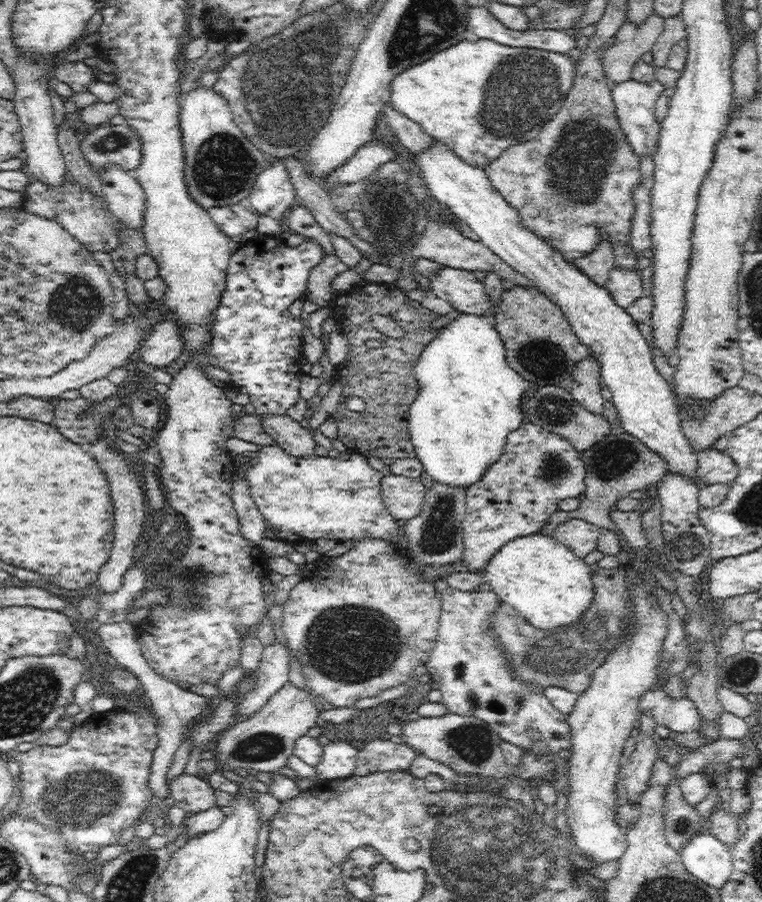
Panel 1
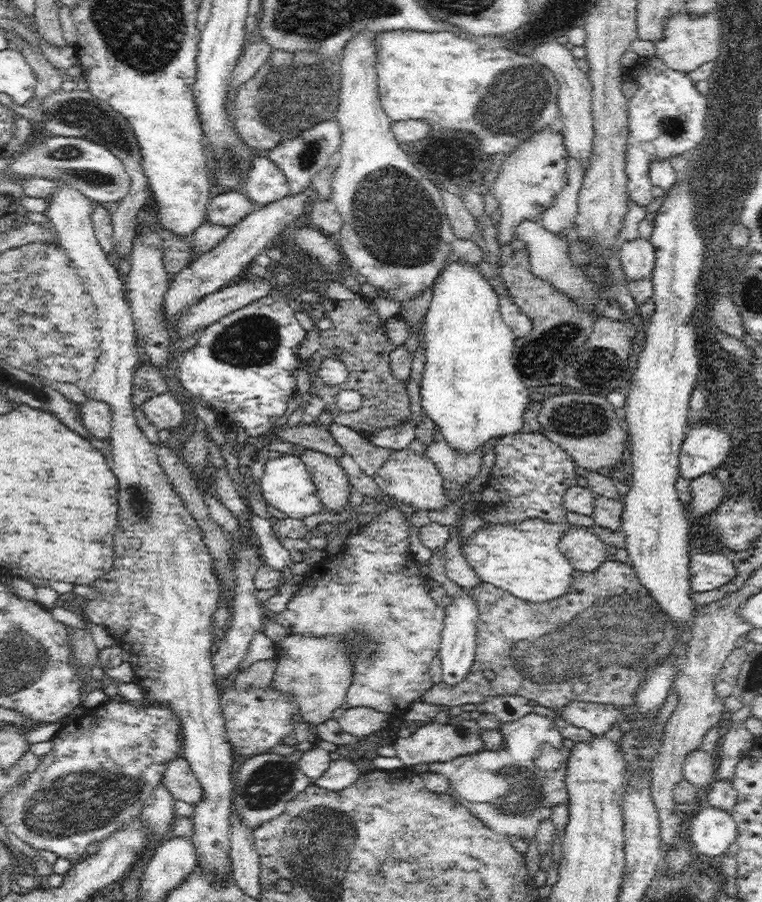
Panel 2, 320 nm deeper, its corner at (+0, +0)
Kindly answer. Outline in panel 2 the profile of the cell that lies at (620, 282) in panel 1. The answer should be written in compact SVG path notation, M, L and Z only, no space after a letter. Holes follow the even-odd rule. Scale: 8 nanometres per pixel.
M641 237L626 241L618 248L620 263L626 273L626 282L651 277L656 251L649 239Z

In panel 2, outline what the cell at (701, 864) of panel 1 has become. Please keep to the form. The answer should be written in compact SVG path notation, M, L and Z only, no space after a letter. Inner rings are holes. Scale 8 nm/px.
M700 808L690 820L688 836L691 846L704 856L720 856L737 840L737 826L733 816L718 808Z

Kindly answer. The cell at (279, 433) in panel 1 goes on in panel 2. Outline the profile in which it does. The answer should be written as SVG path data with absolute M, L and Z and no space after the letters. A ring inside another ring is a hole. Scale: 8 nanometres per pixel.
M307 448L298 454L310 472L323 510L339 513L344 511L344 508L348 510L350 481L344 468L341 468L338 457Z

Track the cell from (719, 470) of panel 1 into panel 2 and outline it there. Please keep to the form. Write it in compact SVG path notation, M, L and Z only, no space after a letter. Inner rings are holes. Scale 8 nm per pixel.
M713 472L697 476L690 480L691 499L686 514L691 517L702 517L716 509L729 490Z

